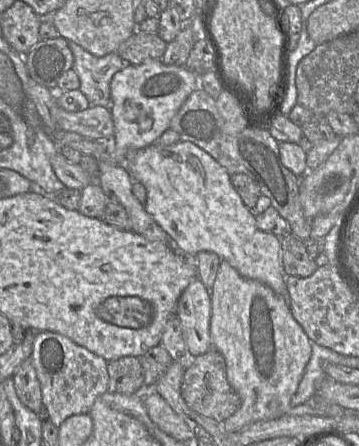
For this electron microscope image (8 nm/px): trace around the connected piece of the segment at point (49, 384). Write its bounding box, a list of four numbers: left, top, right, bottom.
[30,331,108,427]

